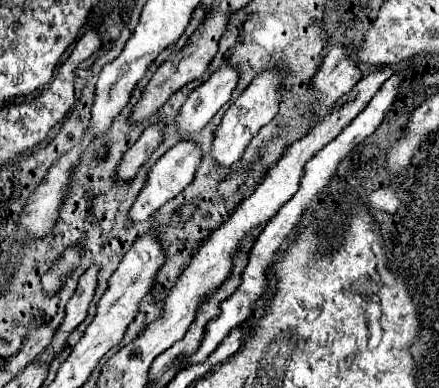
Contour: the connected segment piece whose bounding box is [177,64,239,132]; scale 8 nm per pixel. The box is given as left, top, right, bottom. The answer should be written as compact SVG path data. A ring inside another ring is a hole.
M227 64L195 88L177 116L181 132L199 132L221 110L221 106L231 100L237 80L239 68L231 68L231 64Z

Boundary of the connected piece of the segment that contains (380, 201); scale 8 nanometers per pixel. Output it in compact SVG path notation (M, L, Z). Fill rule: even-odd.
M379 188L375 190L373 194L367 196L367 204L371 208L377 208L377 210L385 210L385 212L395 212L399 208L399 198L393 190L389 188Z

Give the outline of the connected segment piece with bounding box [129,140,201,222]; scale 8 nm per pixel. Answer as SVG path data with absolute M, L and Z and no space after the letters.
M187 140L187 142L179 142L177 146L173 146L169 152L165 152L159 162L149 170L147 174L147 182L141 190L141 194L137 196L135 204L131 206L129 210L129 218L135 220L135 222L141 222L141 220L147 220L151 218L151 214L155 214L165 202L173 200L177 194L181 194L185 190L185 186L191 184L195 172L197 172L197 166L201 164L201 152L197 148L197 144L193 140Z

